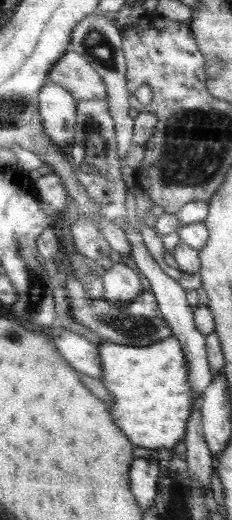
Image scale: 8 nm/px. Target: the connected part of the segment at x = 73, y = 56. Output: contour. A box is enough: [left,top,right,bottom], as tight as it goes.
[48,51,108,101]

